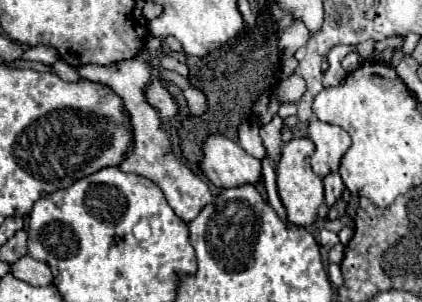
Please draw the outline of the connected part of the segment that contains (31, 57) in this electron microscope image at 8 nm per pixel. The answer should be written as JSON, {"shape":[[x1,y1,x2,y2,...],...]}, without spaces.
{"shape":[[39,45,37,47,30,47,26,49,22,54,21,59,27,61,37,61,51,65,59,59,59,56,52,47,47,45]]}

